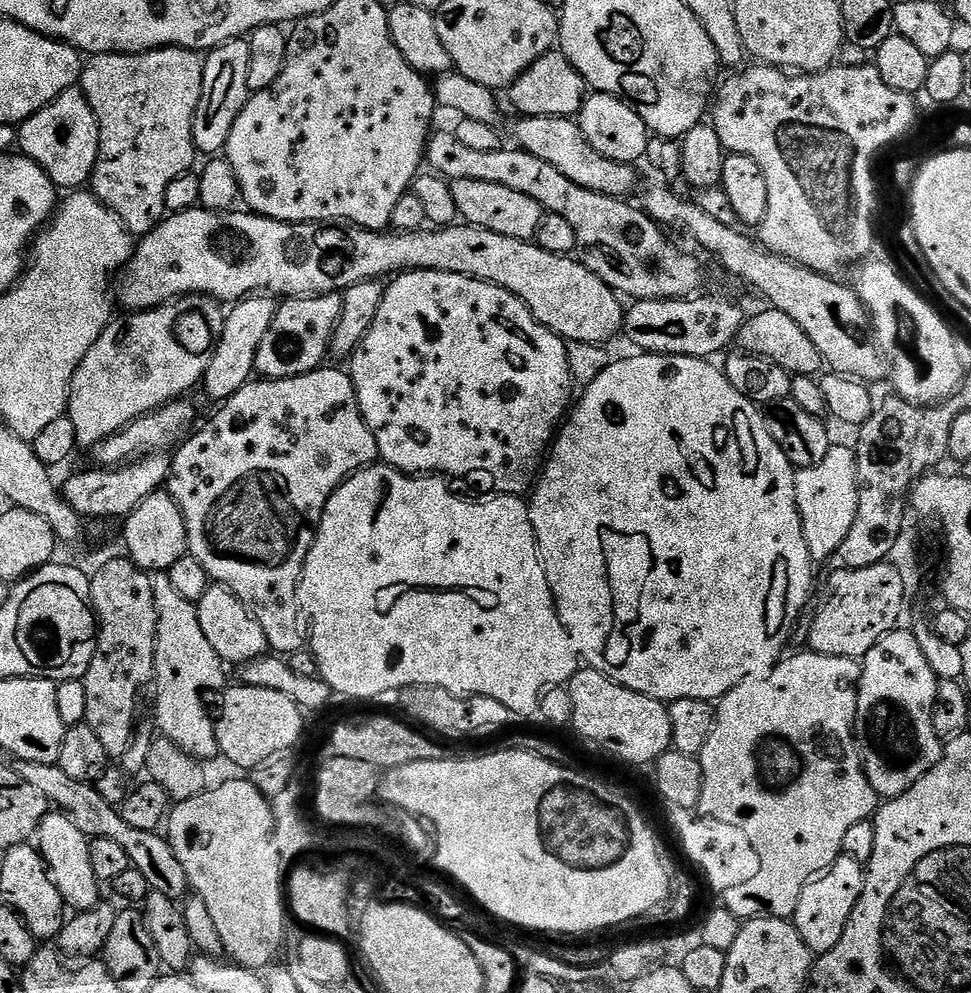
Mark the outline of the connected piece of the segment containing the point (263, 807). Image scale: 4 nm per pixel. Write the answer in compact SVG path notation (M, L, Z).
M251 779L244 780L228 780L225 784L209 787L200 793L195 800L181 800L169 811L166 817L166 839L168 845L174 850L174 854L178 858L178 862L182 862L182 870L186 870L186 878L188 879L189 889L202 902L206 904L206 909L210 910L210 915L217 926L218 934L221 935L222 946L225 953L240 967L251 970L263 970L267 964L272 964L276 960L276 955L280 952L280 947L284 944L284 912L286 916L286 888L282 883L282 872L280 876L280 868L282 861L280 859L279 848L276 845L275 832L275 815L272 812L272 805L266 797L260 793Z

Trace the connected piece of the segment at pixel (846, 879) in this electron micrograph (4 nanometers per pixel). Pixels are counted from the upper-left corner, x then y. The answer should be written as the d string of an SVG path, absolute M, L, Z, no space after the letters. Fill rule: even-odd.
M842 854L828 867L827 872L804 885L802 898L798 898L796 903L794 923L802 942L806 942L813 954L834 950L834 946L842 942L842 934L850 922L850 914L854 914L854 906L858 906L862 898L865 871L865 865Z

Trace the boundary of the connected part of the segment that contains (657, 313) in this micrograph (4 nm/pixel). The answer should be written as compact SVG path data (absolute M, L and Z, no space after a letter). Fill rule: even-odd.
M697 294L691 298L678 300L638 300L627 309L623 331L637 344L644 354L658 356L689 356L695 360L716 358L720 351L731 349L737 343L740 332L744 328L746 312L743 312L732 300L723 300L720 296L704 296Z

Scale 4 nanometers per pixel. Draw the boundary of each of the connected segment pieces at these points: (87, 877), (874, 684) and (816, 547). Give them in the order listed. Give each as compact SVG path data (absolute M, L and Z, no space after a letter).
M55 810L49 811L40 824L38 847L40 855L44 858L44 863L48 865L48 875L52 877L54 886L58 886L58 894L62 894L64 903L69 909L76 912L88 912L101 903L100 888L102 888L102 881L94 874L94 866L90 866L89 837L84 836L82 830L78 830L78 826L74 826L74 822L70 822L70 818L66 818L62 813Z
M893 630L862 657L860 687L856 689L856 728L868 781L877 797L893 800L918 782L944 752L936 723L938 681L922 655L915 631Z
M834 446L818 462L818 466L802 468L796 474L796 505L802 518L806 534L806 546L813 561L831 561L832 555L842 546L842 542L856 521L860 483L856 469L856 454L851 447Z

